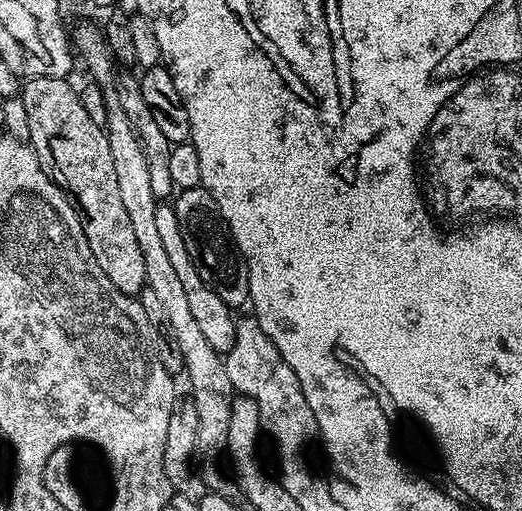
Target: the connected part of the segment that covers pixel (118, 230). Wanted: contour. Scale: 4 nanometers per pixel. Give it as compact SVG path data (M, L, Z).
M28 77L22 82L21 96L25 103L25 112L29 119L29 144L45 175L57 188L62 189L71 198L71 204L79 210L81 227L85 231L85 239L93 251L93 259L109 275L109 283L117 287L117 291L138 295L147 284L145 275L145 258L141 255L141 247L133 232L133 223L129 223L129 214L121 200L117 187L117 175L113 168L113 158L109 152L109 139L104 126L94 121L92 110L85 107L81 93L70 85L67 77Z

